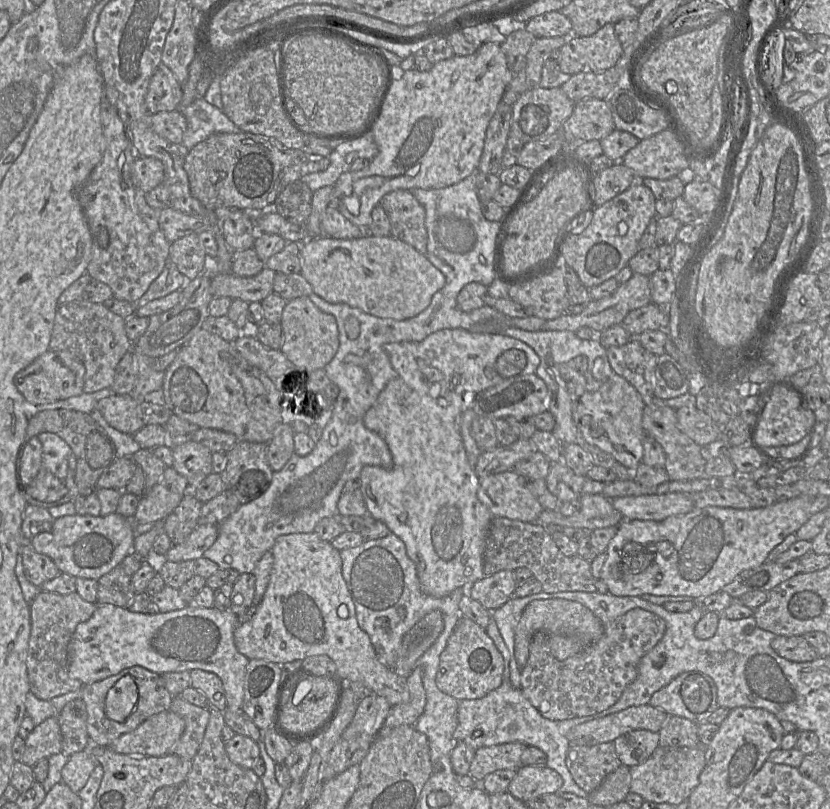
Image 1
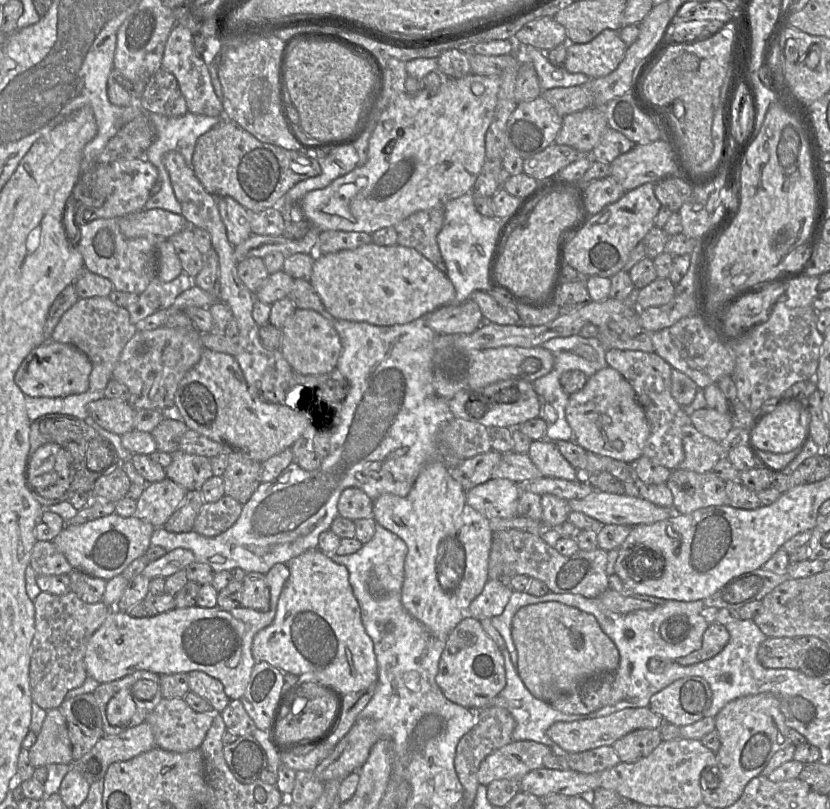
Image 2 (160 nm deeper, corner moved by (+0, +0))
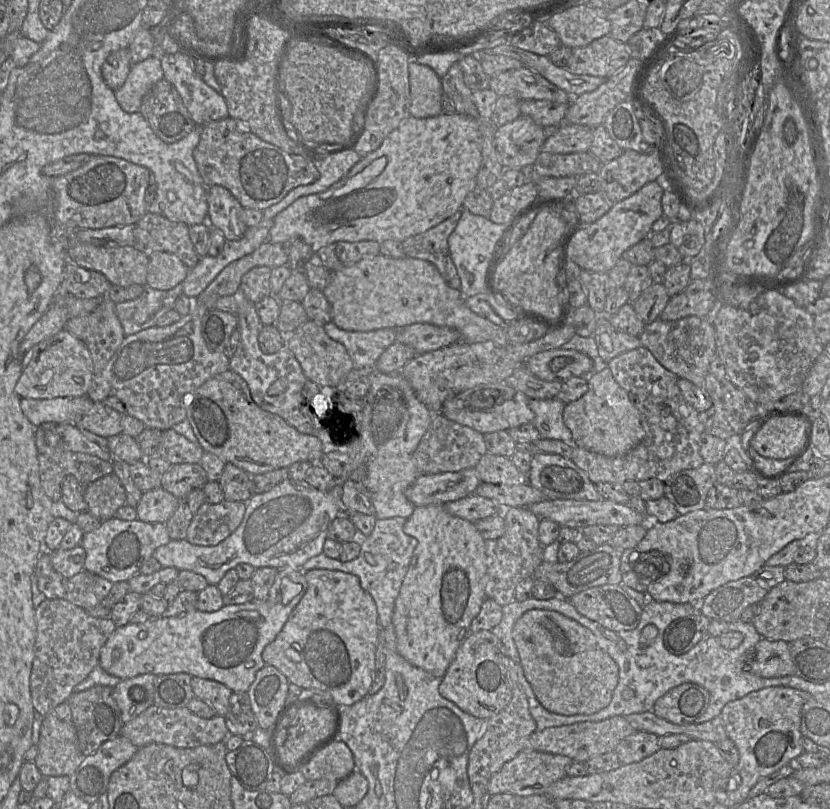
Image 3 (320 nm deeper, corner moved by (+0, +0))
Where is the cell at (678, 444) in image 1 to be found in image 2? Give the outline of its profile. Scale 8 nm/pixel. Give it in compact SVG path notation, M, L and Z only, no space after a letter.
M693 425L682 428L682 443L685 458L678 467L680 469L706 473L725 456L718 442L701 434Z

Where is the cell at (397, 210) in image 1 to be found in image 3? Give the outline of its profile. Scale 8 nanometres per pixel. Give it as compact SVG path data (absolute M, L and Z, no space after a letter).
M462 209L440 224L402 242L408 257L432 263L446 283L457 290L461 288L461 280L450 255L448 238L456 228L461 215Z

